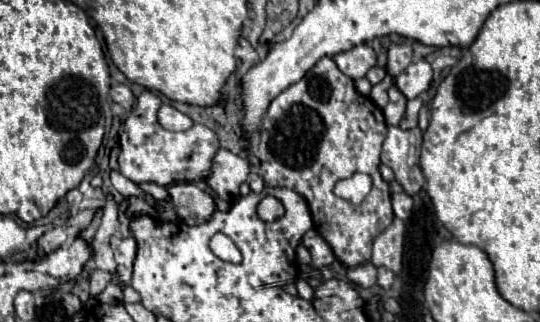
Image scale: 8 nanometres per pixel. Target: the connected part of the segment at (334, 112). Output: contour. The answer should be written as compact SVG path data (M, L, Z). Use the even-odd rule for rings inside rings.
M323 58L301 82L289 86L271 102L257 132L257 156L265 184L291 188L307 200L315 230L327 240L339 262L349 268L369 262L373 240L395 218L389 184L379 172L379 156L387 132L383 110L367 96L361 96L353 80L339 72L331 58ZM353 172L365 172L373 178L373 210L359 210L355 204L333 194L335 182Z

